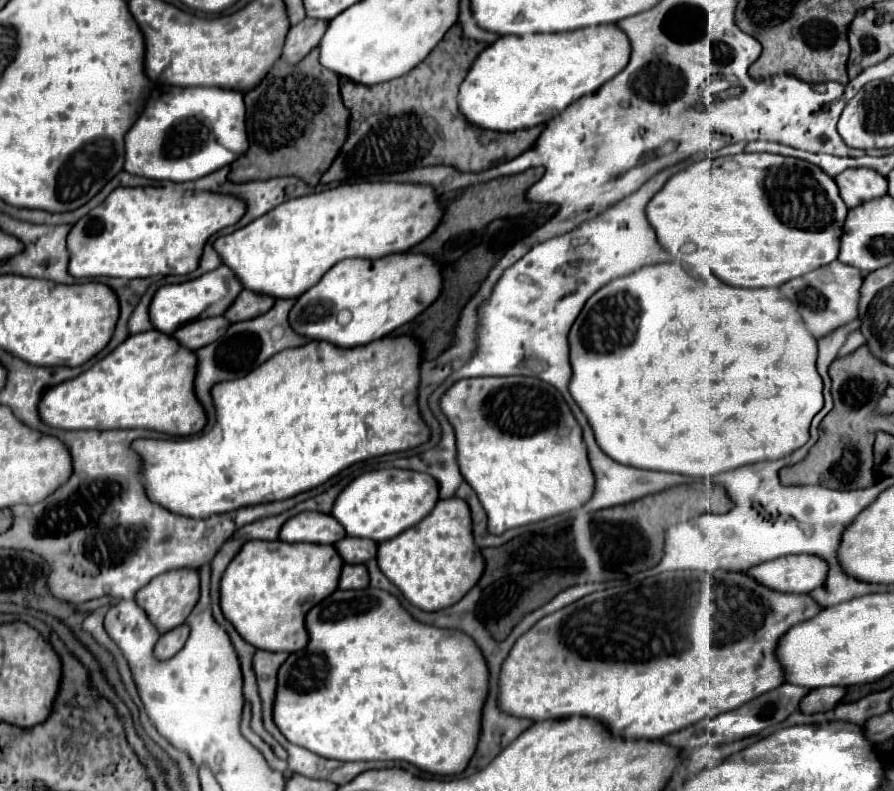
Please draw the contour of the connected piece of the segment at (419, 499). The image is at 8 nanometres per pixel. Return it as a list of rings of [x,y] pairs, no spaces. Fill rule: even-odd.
[[[377,469],[351,481],[337,497],[331,515],[345,527],[347,535],[381,543],[417,525],[433,511],[437,501],[439,485],[431,475],[407,469]]]

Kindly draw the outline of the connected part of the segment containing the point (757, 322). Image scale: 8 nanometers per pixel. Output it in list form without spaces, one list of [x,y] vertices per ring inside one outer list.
[[[657,263],[641,267],[631,275],[609,281],[605,287],[593,293],[569,333],[573,367],[569,391],[581,411],[587,415],[599,447],[611,459],[617,459],[629,467],[681,473],[689,477],[715,477],[743,465],[783,459],[795,449],[803,447],[809,441],[811,419],[823,409],[823,379],[815,367],[817,341],[813,335],[809,335],[797,307],[793,307],[793,303],[781,295],[783,293],[779,287],[731,287],[719,281],[713,273],[709,273],[705,279],[697,279],[691,277],[679,263]]]

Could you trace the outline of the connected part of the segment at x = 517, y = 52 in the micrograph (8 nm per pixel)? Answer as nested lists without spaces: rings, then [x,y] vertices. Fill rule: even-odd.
[[[595,25],[567,33],[533,33],[533,35],[505,35],[489,45],[473,63],[459,91],[459,109],[477,127],[489,127],[493,131],[517,131],[535,127],[561,113],[569,103],[581,95],[597,91],[605,81],[613,79],[627,63],[631,45],[627,35],[617,25]]]

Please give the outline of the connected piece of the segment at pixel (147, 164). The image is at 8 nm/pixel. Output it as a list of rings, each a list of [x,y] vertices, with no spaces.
[[[171,87],[153,89],[143,113],[125,135],[125,171],[157,181],[193,181],[225,165],[231,165],[249,147],[245,129],[243,95],[217,87]]]

